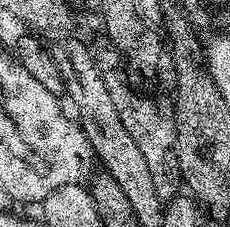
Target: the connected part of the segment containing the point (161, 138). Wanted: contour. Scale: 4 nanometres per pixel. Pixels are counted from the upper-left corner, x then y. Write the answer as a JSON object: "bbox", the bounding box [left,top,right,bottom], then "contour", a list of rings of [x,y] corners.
{"bbox":[98,48,183,204],"contour":[[[107,48],[103,58],[101,54],[98,59],[98,64],[103,72],[105,88],[109,88],[109,97],[117,108],[117,116],[121,116],[121,124],[125,124],[129,136],[133,136],[134,143],[145,156],[145,164],[149,164],[149,173],[152,176],[153,185],[157,188],[157,196],[165,204],[180,197],[183,177],[175,155],[175,116],[172,103],[170,101],[154,102],[151,98],[142,98],[135,91],[134,84],[127,79],[128,71],[121,65],[121,55],[118,50]]]}

